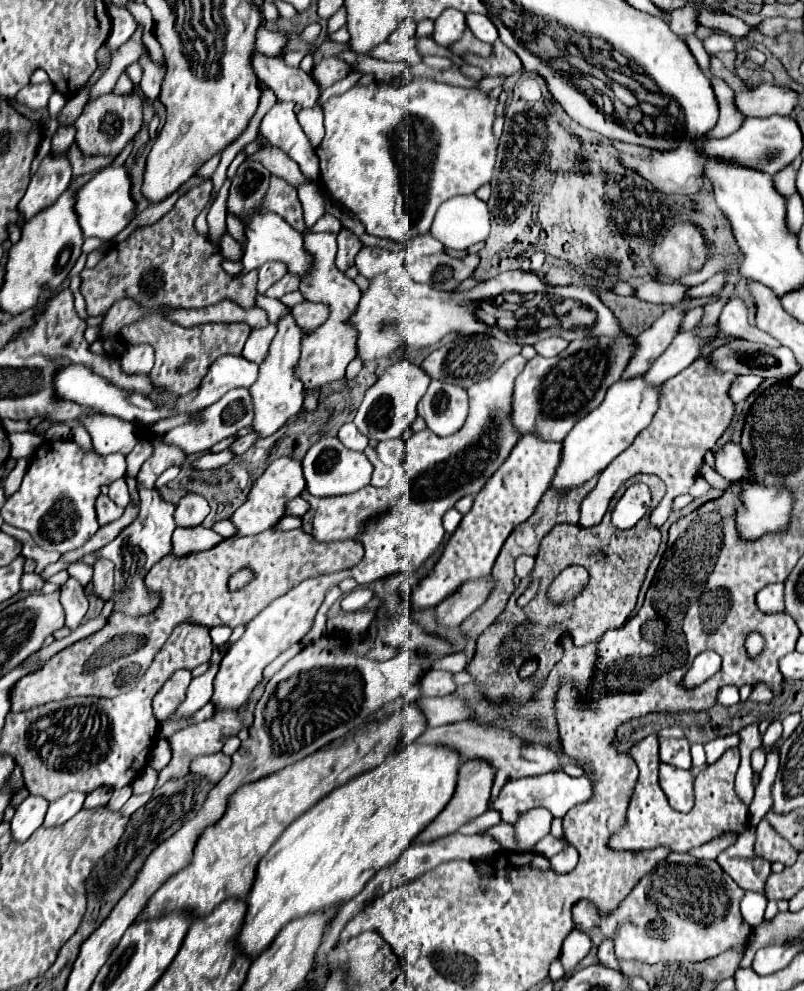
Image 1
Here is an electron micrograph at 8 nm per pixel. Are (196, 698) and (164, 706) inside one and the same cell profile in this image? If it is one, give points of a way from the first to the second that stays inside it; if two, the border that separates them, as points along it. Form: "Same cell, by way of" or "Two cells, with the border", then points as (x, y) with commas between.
Two cells, with the border (167, 722), (167, 719), (186, 699), (187, 689), (193, 677)

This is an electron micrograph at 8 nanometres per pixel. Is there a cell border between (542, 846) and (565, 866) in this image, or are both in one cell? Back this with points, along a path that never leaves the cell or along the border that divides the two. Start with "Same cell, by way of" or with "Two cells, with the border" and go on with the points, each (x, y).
Two cells, with the border (549, 859), (552, 858), (552, 856), (555, 856), (556, 854), (563, 852), (567, 847), (569, 847), (569, 845)

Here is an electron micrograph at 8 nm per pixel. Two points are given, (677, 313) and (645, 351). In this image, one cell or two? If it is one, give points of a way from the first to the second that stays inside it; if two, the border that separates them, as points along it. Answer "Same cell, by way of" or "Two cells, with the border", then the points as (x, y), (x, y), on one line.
Same cell, by way of (658, 331)

